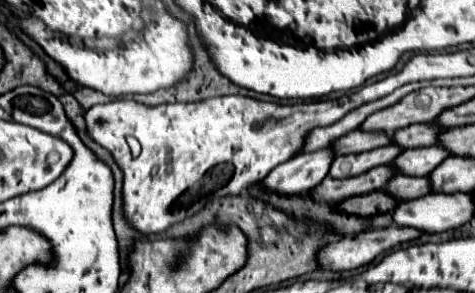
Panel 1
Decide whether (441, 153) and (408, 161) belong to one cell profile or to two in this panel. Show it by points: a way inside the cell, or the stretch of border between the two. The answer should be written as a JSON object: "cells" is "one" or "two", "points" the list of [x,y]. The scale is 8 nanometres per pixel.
{"cells":"one","points":[[420,155]]}

